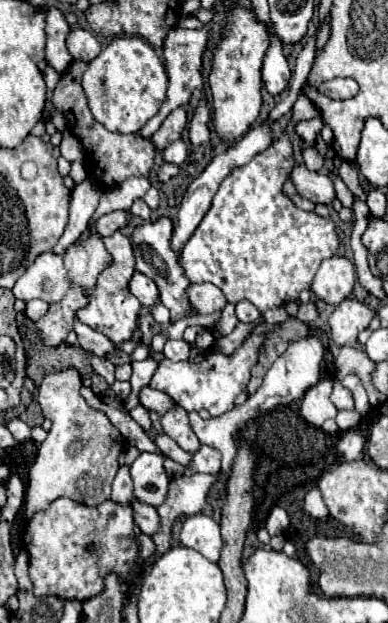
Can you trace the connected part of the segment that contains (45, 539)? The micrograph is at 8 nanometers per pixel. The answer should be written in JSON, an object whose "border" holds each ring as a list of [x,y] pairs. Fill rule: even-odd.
{"border":[[[55,499],[49,509],[35,513],[23,535],[23,543],[31,555],[29,577],[33,581],[33,593],[37,597],[57,595],[79,601],[101,593],[101,577],[105,573],[129,573],[135,565],[133,561],[139,553],[137,535],[139,529],[133,523],[131,505],[121,507],[105,501],[99,507],[87,507],[71,499]],[[89,545],[95,547],[93,553],[87,549]]]}

